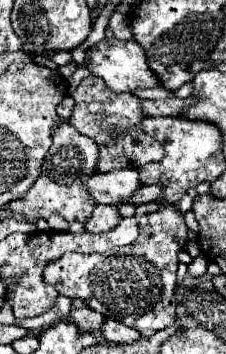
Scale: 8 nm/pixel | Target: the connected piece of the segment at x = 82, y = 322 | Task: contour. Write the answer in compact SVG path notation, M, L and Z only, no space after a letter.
M73 299L71 303L71 321L79 327L79 331L95 331L97 333L97 327L101 327L103 323L103 315L85 307L85 303L81 303L81 299Z

